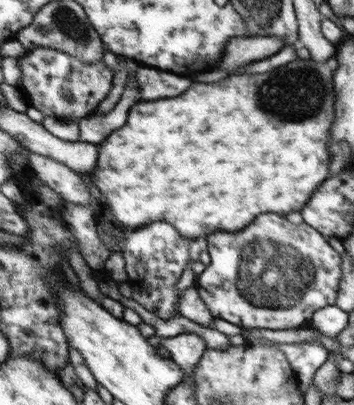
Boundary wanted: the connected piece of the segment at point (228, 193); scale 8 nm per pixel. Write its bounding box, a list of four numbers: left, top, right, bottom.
[91,56,338,239]

